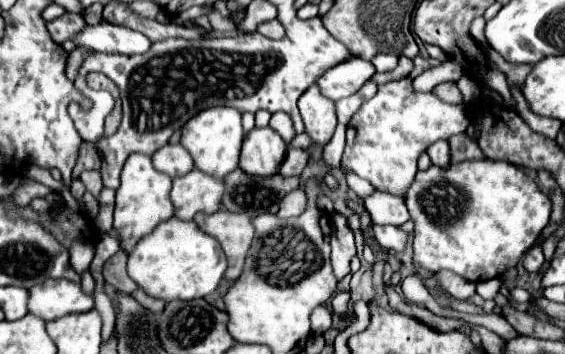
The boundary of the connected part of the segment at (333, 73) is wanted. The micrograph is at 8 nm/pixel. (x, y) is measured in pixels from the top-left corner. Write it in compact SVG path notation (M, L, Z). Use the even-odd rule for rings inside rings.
M350 58L334 68L330 68L322 78L318 78L318 86L322 94L330 100L340 100L346 96L352 96L356 90L362 88L364 82L368 82L374 76L376 68L368 60Z

